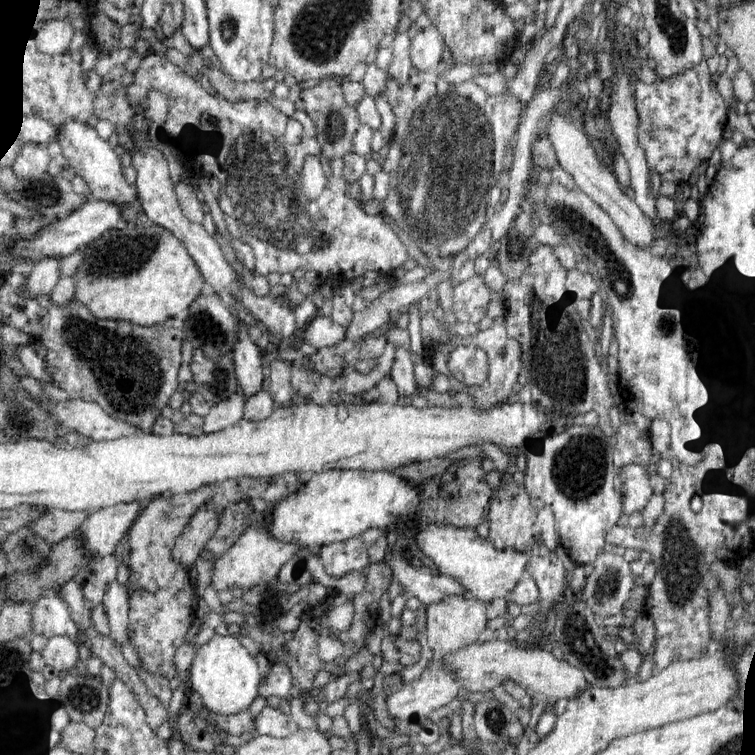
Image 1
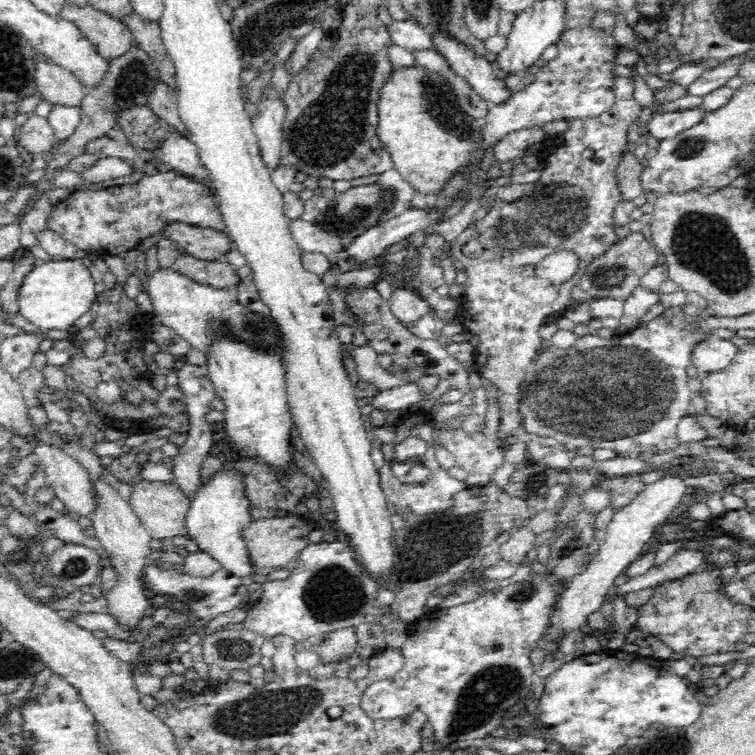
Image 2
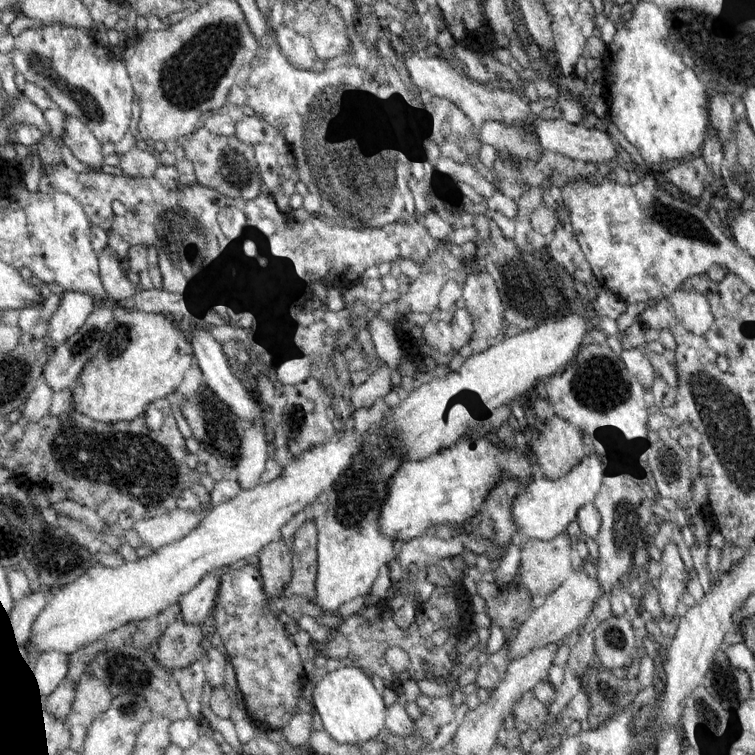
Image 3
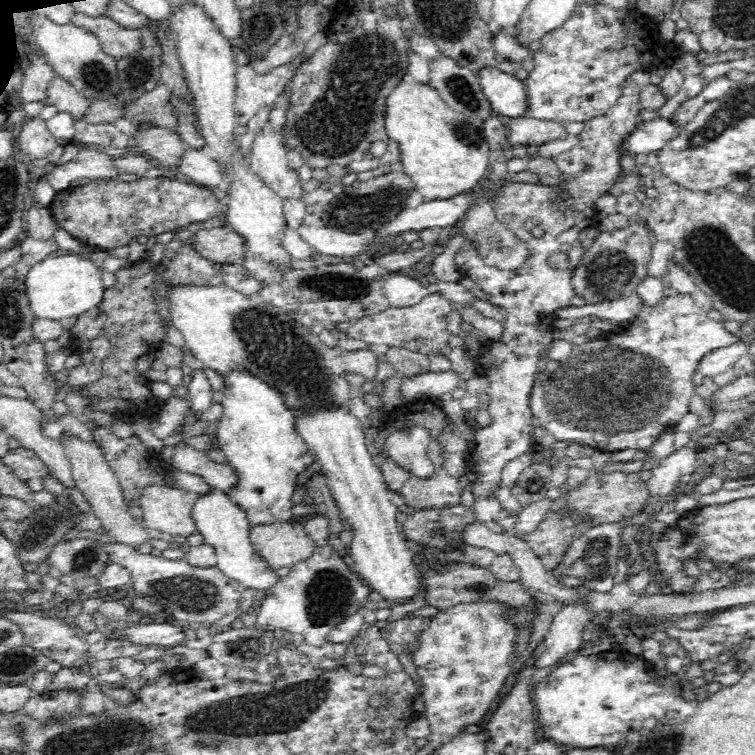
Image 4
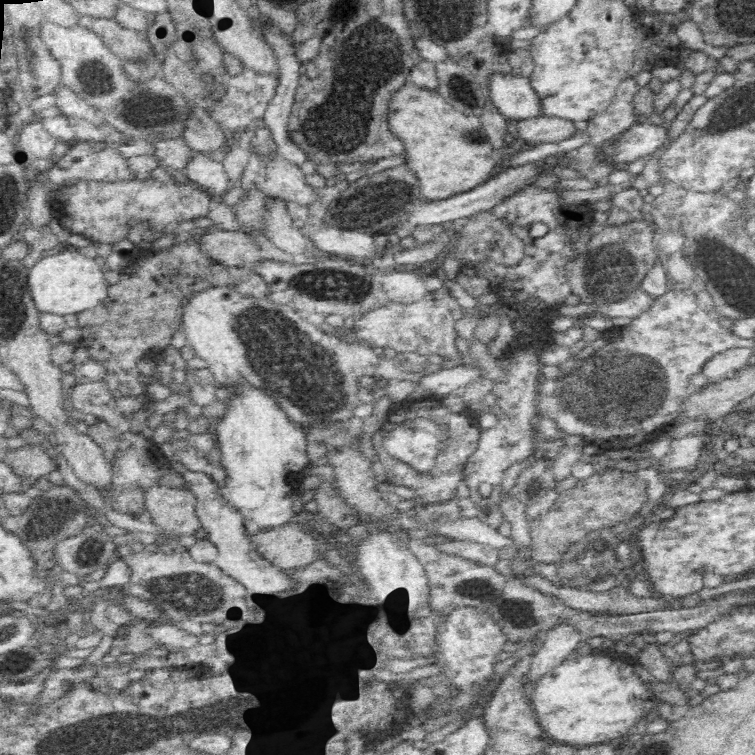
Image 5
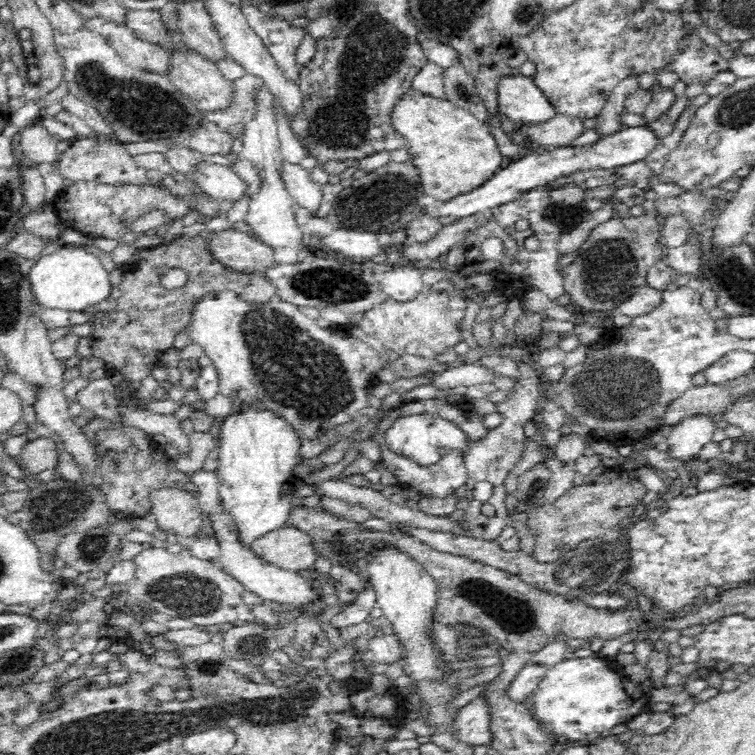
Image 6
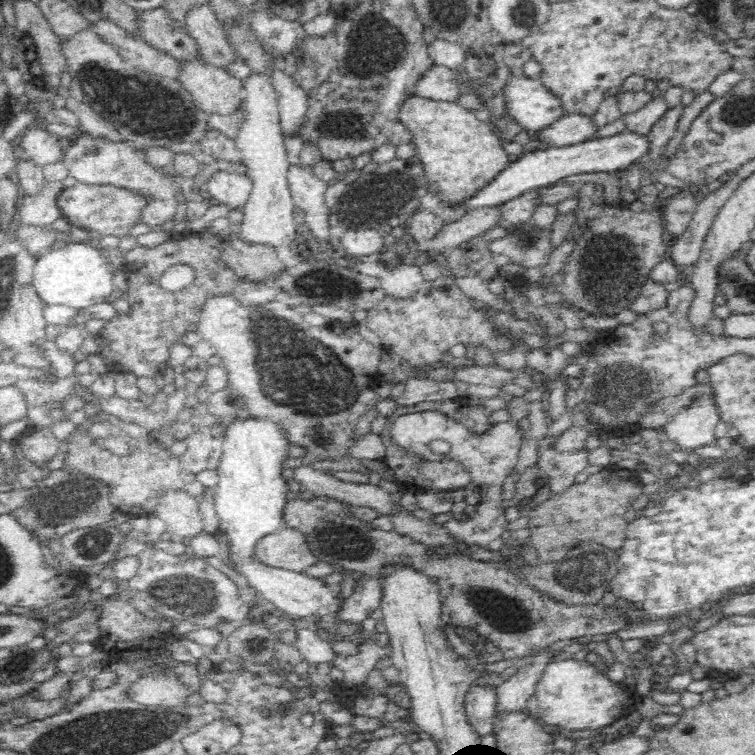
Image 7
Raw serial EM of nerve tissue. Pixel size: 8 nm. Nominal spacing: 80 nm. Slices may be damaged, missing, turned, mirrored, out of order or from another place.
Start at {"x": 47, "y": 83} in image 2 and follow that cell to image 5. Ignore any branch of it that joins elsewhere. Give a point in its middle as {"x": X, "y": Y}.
{"x": 68, "y": 101}

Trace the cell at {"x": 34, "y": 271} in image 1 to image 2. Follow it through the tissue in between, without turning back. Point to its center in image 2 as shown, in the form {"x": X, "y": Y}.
{"x": 408, "y": 35}

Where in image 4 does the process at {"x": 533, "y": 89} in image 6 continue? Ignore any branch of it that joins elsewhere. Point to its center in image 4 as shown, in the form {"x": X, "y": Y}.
{"x": 507, "y": 95}

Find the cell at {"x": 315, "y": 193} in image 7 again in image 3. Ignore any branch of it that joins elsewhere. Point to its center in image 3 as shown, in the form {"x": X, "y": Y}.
{"x": 154, "y": 531}

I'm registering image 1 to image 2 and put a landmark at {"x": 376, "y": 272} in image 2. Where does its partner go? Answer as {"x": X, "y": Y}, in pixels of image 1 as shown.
{"x": 275, "y": 355}

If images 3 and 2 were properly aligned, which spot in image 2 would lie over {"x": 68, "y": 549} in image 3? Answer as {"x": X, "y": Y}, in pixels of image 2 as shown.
{"x": 265, "y": 42}

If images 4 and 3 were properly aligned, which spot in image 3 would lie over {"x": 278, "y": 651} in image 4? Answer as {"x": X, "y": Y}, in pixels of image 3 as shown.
{"x": 665, "y": 426}

